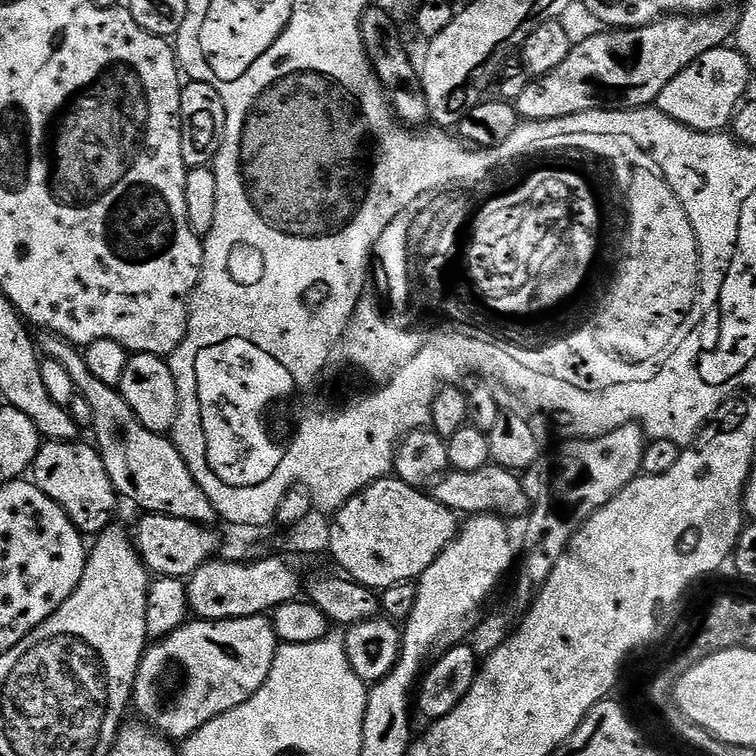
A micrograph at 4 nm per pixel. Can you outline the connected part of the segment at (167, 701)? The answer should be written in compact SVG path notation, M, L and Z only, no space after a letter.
M267 615L233 620L196 618L184 623L171 636L155 641L140 659L136 687L132 690L134 708L140 711L139 719L149 728L156 729L161 736L166 736L173 742L182 742L190 734L194 734L194 730L206 726L206 722L249 700L266 682L277 647L276 631Z

